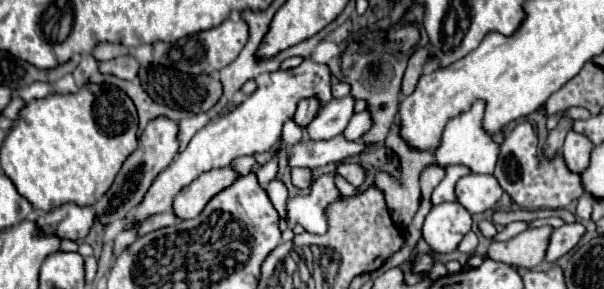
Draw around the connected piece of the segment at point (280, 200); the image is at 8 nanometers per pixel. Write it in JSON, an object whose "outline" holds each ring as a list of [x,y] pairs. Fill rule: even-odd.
{"outline":[[[271,180],[269,186],[267,186],[267,196],[269,196],[269,200],[273,202],[275,210],[285,218],[285,202],[287,202],[287,198],[289,198],[285,184],[283,184],[281,180]]]}

